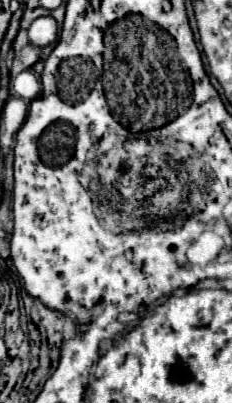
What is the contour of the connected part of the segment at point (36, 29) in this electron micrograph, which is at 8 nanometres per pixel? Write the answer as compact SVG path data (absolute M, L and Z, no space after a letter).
M41 16L29 26L29 40L33 46L43 48L55 42L57 38L57 22L51 16Z

